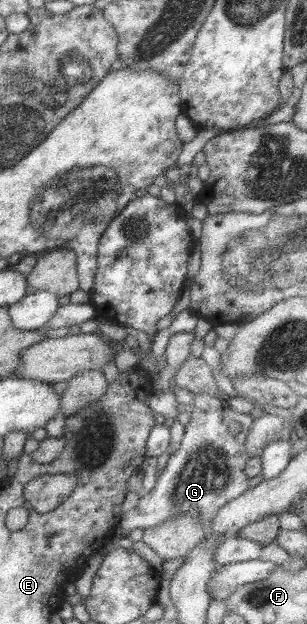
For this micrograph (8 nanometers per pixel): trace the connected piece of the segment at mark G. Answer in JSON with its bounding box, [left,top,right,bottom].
[120,395,251,532]

